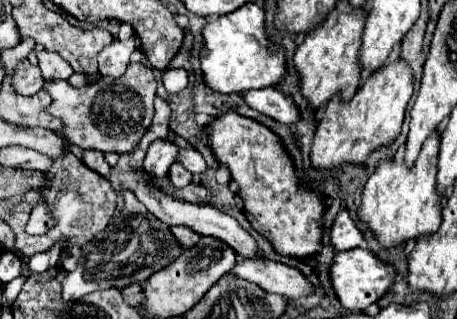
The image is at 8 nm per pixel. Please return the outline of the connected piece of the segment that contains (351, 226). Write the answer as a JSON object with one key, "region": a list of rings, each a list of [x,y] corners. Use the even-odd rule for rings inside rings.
{"region":[[[342,210],[332,226],[330,226],[330,246],[336,252],[344,252],[344,250],[352,250],[364,244],[364,236],[360,234],[360,230],[356,228],[354,220],[350,218],[348,210]]]}

